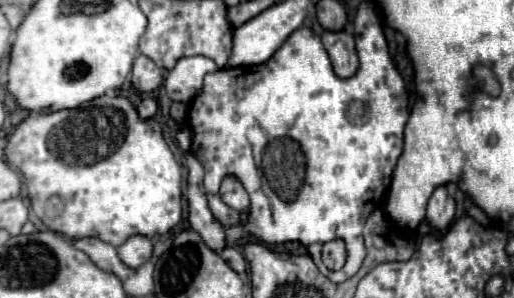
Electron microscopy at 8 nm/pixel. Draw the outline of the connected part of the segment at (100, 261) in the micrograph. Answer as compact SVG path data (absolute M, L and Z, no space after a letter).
M81 238L81 240L73 240L73 246L77 250L83 250L97 268L101 268L105 272L113 272L121 280L125 280L127 276L133 274L133 270L119 260L117 248L111 244L105 244L101 240L93 240L93 238Z

